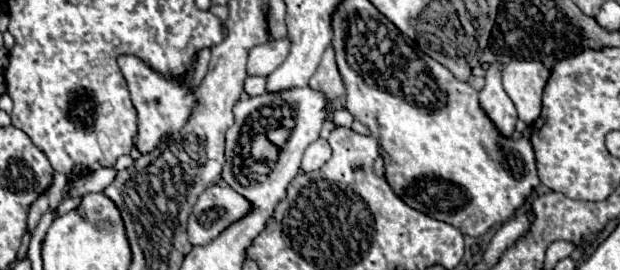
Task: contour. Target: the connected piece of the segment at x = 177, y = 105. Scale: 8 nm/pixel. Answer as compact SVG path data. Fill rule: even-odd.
M121 54L117 56L117 64L121 68L121 74L127 82L127 88L131 92L131 102L137 110L137 136L135 136L135 148L141 154L149 154L157 144L161 142L163 136L173 136L177 134L187 120L191 118L195 106L197 106L197 94L191 90L193 82L193 72L181 78L173 76L163 76L157 70L149 68L141 58L135 54Z

